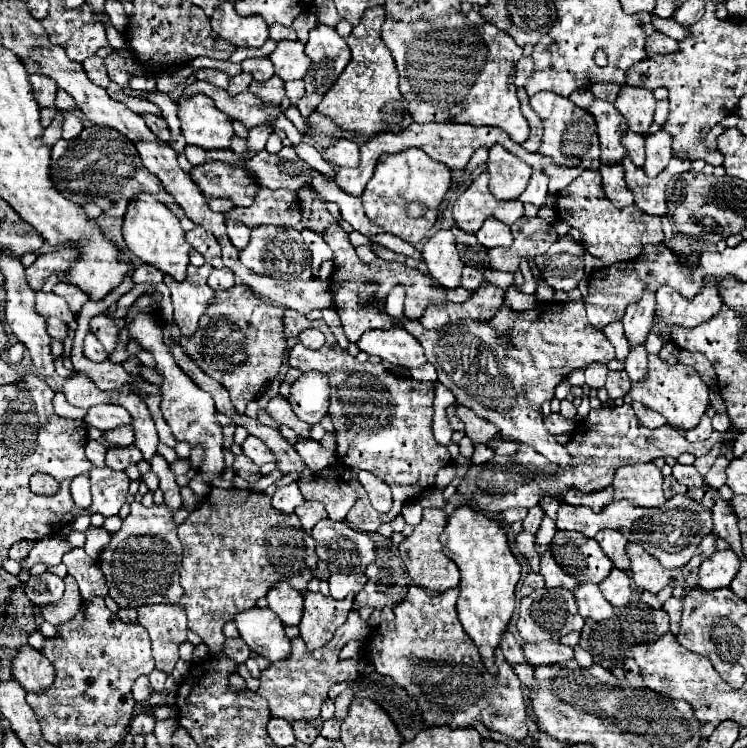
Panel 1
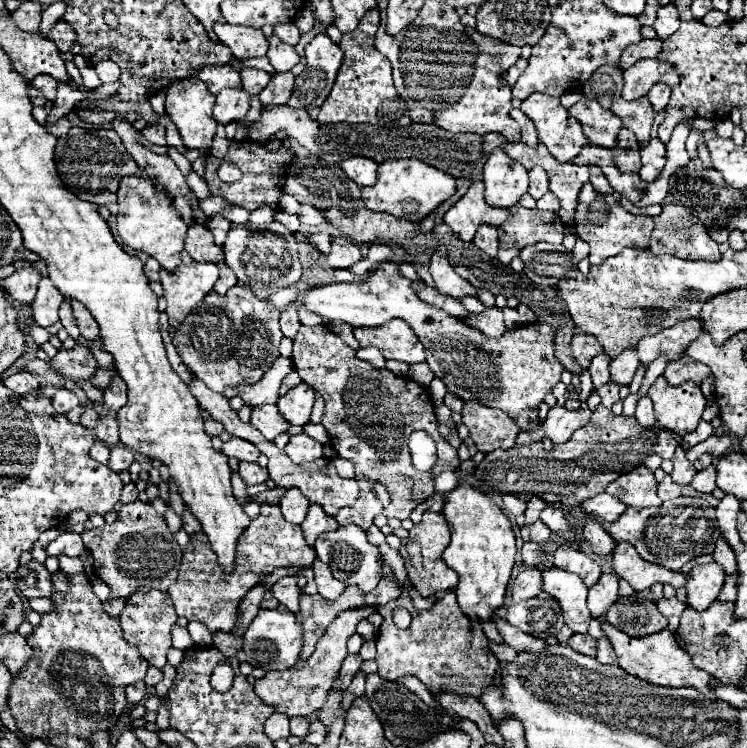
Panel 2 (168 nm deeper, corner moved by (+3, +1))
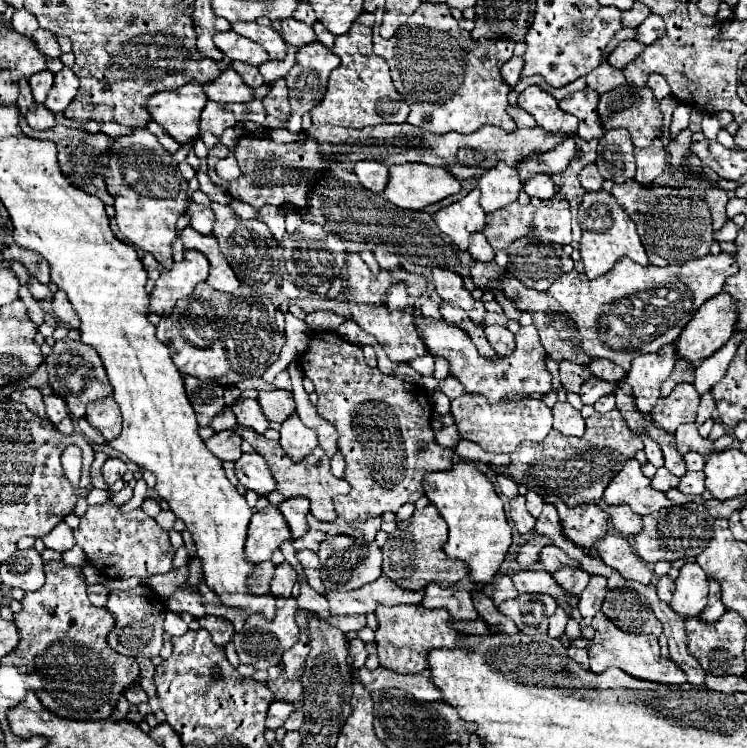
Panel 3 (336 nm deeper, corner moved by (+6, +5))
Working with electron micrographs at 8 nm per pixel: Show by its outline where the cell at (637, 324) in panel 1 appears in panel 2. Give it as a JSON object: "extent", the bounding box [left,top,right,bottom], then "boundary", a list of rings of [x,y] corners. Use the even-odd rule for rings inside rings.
{"extent":[609,347,639,385],"boundary":[[[629,347],[621,355],[617,355],[615,359],[611,359],[611,365],[609,365],[611,379],[617,381],[619,385],[629,385],[633,381],[633,375],[635,375],[637,367],[639,367],[637,349]]]}

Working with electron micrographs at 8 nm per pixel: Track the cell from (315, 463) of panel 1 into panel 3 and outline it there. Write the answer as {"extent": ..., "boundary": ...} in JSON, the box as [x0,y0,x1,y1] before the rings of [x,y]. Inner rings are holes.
{"extent":[280,413,318,461],"boundary":[[[292,413],[292,417],[282,423],[280,445],[292,461],[302,461],[318,445],[318,435],[300,421],[298,413]]]}

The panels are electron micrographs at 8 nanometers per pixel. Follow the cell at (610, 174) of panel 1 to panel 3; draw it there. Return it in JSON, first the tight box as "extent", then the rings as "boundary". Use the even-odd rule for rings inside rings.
{"extent":[580,163,602,191],"boundary":[[[590,163],[590,165],[586,165],[582,171],[580,171],[580,183],[582,183],[582,187],[586,189],[586,191],[600,191],[602,189],[602,177],[600,177],[600,173],[598,173],[598,169],[596,169],[596,165],[594,163]]]}

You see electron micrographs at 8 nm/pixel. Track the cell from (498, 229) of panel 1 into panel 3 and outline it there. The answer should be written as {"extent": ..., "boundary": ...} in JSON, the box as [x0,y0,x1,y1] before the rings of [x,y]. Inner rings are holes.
{"extent":[468,233,494,263],"boundary":[[[474,233],[470,237],[470,249],[468,251],[470,251],[474,261],[482,261],[482,263],[494,261],[494,249],[488,245],[488,241],[482,233]]]}

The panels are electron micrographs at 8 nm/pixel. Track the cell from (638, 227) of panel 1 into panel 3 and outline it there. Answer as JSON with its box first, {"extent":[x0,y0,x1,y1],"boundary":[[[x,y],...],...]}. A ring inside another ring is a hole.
{"extent":[578,193,648,279],"boundary":[[[586,193],[578,209],[578,223],[582,227],[580,259],[584,263],[584,273],[588,279],[596,279],[608,273],[616,265],[616,261],[620,261],[620,257],[628,257],[638,265],[648,265],[648,255],[640,243],[634,221],[624,213],[624,209],[616,203],[610,193]]]}

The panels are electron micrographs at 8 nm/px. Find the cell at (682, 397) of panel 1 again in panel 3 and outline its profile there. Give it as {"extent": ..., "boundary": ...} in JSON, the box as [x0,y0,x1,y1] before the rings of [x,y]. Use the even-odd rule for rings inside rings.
{"extent":[650,383,700,433],"boundary":[[[680,383],[668,397],[660,397],[650,411],[656,427],[674,433],[682,423],[694,423],[700,395],[690,383]]]}

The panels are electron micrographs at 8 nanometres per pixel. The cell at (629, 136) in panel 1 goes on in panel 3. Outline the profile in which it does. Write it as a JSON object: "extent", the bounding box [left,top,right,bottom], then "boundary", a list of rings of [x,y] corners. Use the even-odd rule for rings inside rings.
{"extent":[596,129,634,183],"boundary":[[[610,129],[600,137],[600,157],[596,159],[598,171],[612,183],[624,183],[634,177],[634,145],[626,129]]]}

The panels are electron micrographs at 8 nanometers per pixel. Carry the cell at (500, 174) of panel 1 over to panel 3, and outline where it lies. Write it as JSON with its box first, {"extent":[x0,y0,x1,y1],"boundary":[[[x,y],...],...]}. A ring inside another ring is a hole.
{"extent":[478,161,522,213],"boundary":[[[500,161],[494,169],[486,171],[480,177],[478,187],[482,191],[482,197],[480,197],[482,209],[486,213],[492,213],[492,211],[498,211],[498,209],[514,203],[518,199],[522,183],[516,175],[516,169],[508,167],[504,161]]]}

